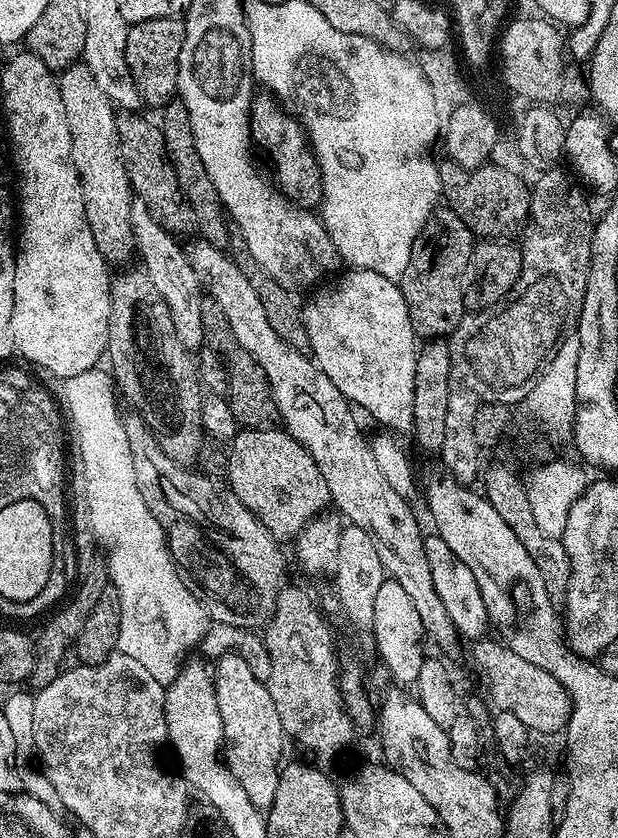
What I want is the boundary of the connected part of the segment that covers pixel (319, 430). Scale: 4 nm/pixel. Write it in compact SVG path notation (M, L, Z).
M196 238L192 245L187 245L186 251L190 266L194 266L194 274L198 274L207 299L218 302L222 314L226 314L226 322L230 322L230 330L234 330L238 346L242 346L242 350L246 350L246 354L250 354L250 358L254 358L254 362L258 362L258 366L266 370L266 378L270 382L270 390L280 411L279 419L283 427L307 450L310 458L314 458L318 470L322 470L322 478L326 478L331 503L339 515L349 525L365 528L373 536L385 573L396 580L398 586L403 586L408 597L414 601L414 607L422 618L425 635L430 638L432 636L442 649L452 649L456 640L458 641L458 633L446 613L446 606L442 606L442 598L438 598L438 590L434 590L434 578L430 578L430 564L424 557L425 533L420 533L420 524L416 521L411 506L407 504L409 501L402 494L398 494L398 490L394 490L390 482L386 482L386 474L378 467L378 462L374 462L369 437L366 438L360 433L360 424L356 421L357 413L353 405L340 393L338 386L334 386L334 382L326 378L326 374L315 360L305 353L295 352L289 344L282 342L282 338L278 338L278 334L274 334L274 326L270 326L269 320L266 319L266 309L262 307L258 293L254 286L250 286L246 274L238 270L227 251L210 246L210 242L203 238Z

